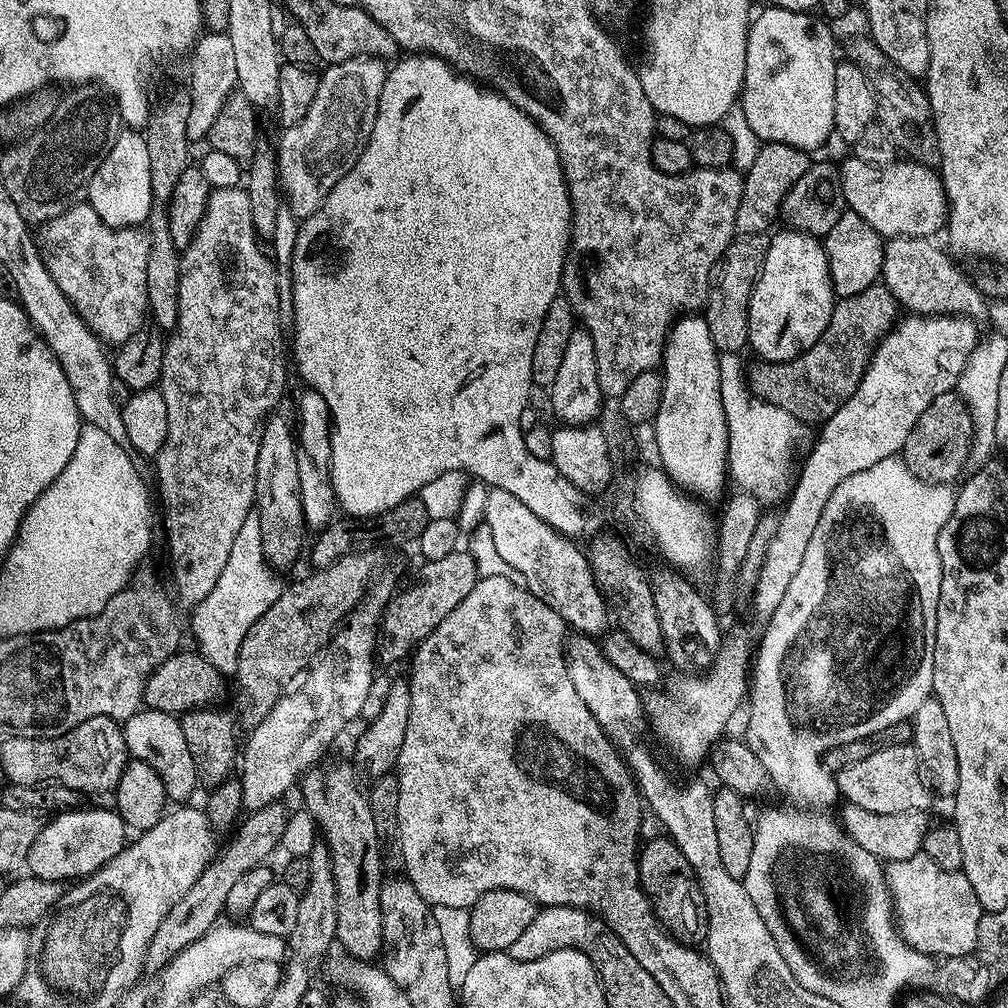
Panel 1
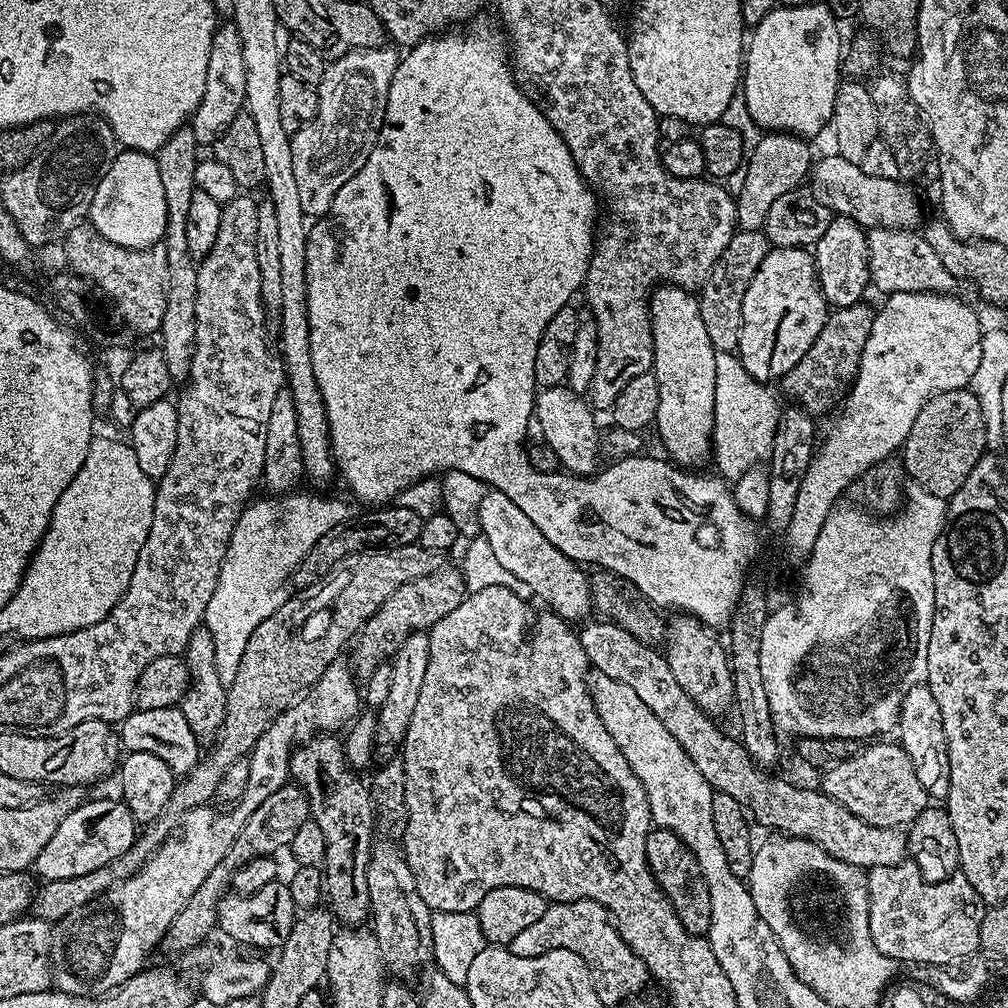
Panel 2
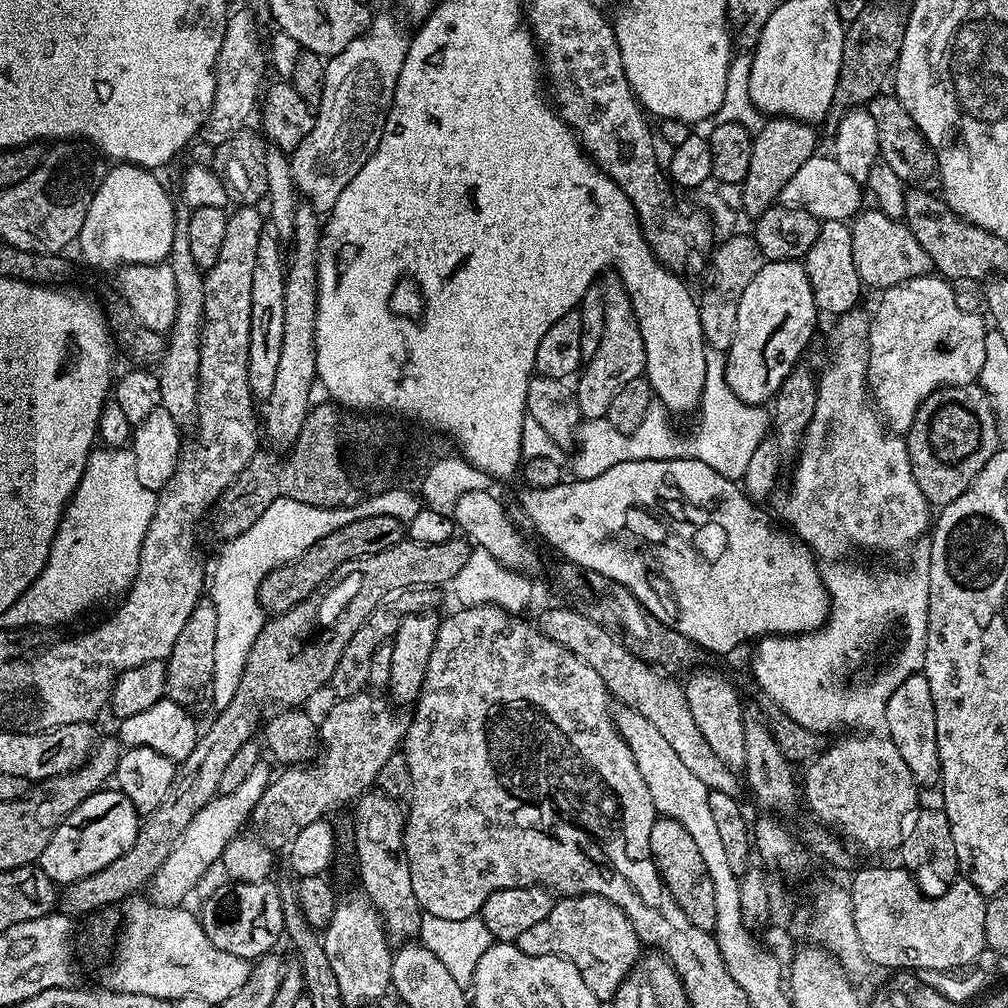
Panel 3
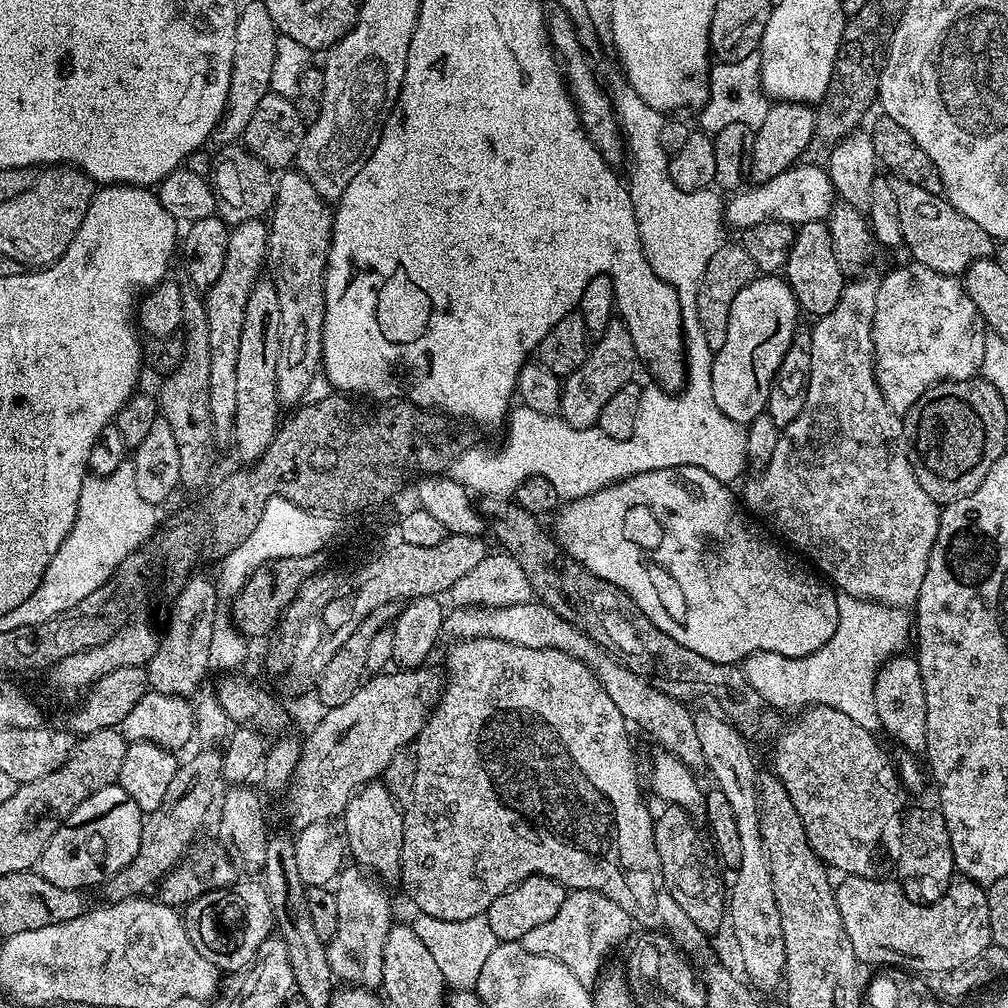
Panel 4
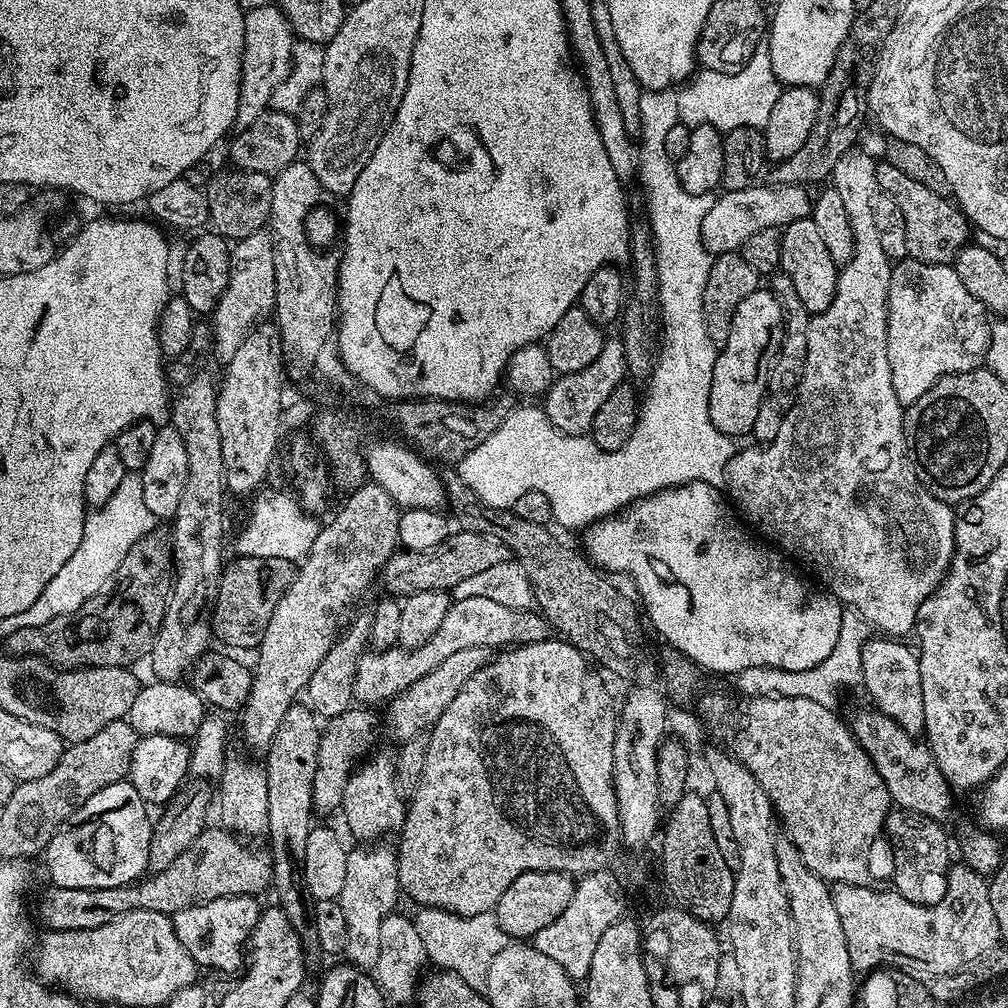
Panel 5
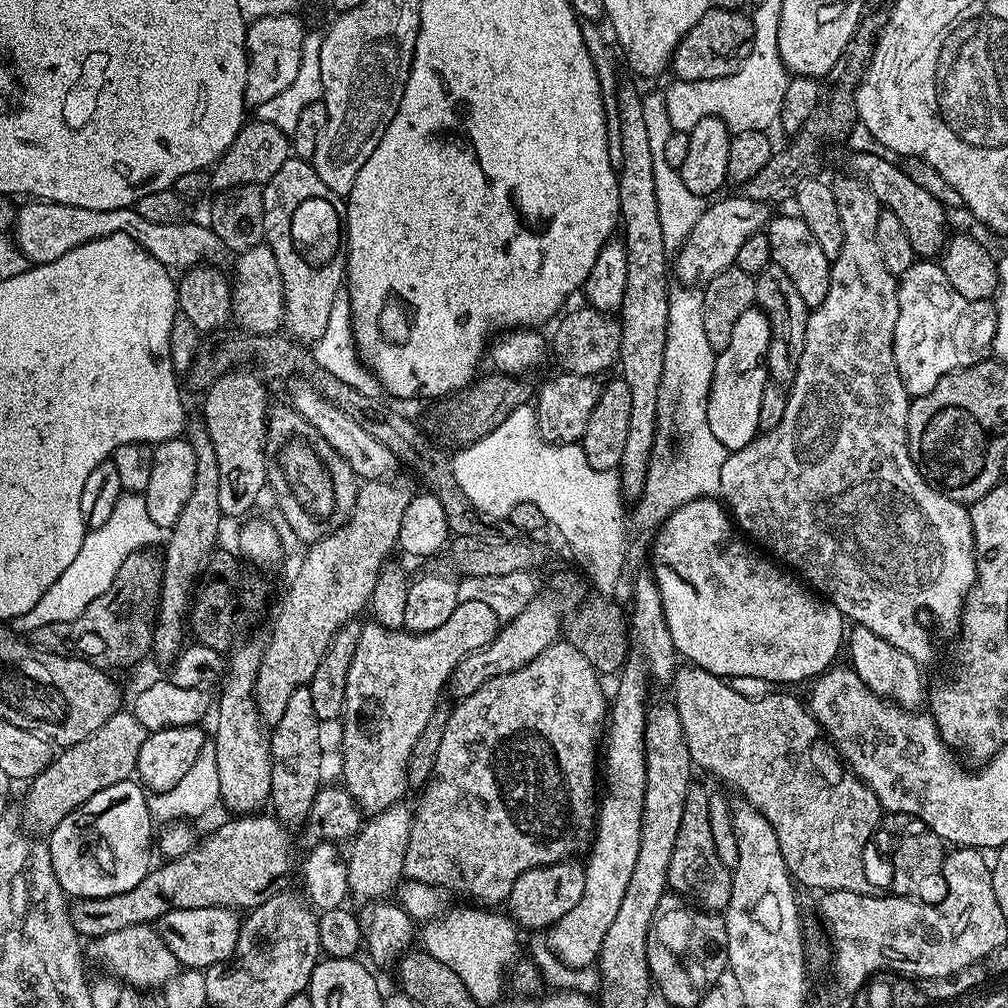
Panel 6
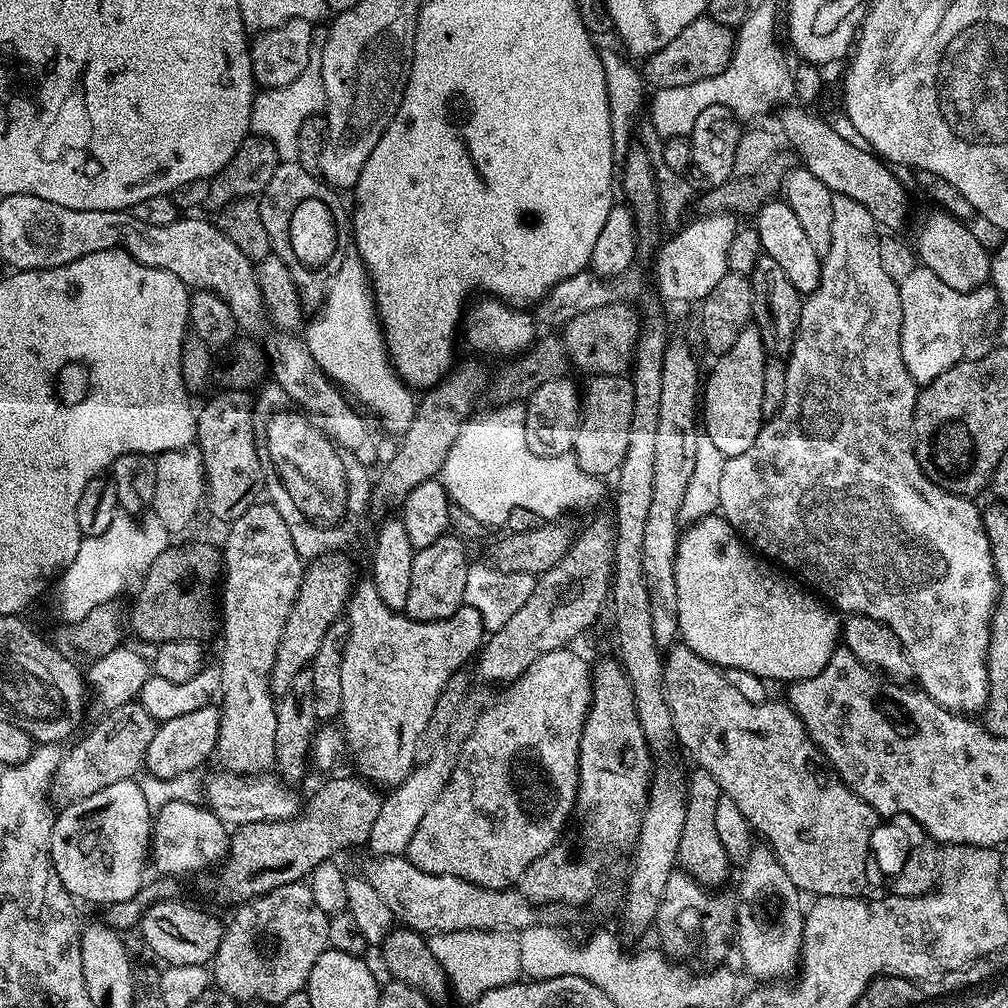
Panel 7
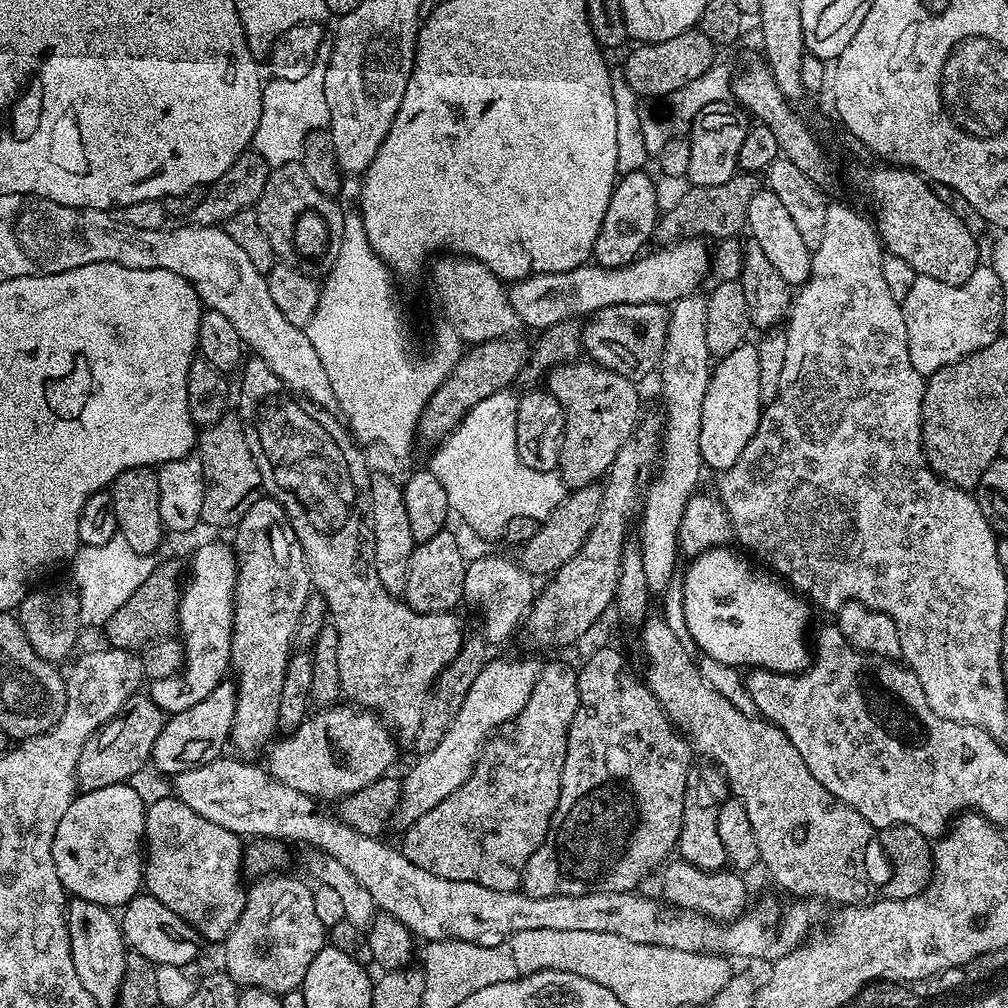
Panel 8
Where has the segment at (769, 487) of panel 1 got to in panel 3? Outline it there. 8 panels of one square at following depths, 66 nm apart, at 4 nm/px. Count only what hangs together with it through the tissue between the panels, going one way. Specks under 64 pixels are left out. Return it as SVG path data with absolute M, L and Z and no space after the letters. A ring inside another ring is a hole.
M708 348L706 354L706 380L704 389L700 395L698 407L698 417L700 421L696 424L696 433L688 436L683 440L674 429L668 425L670 413L663 403L654 402L646 410L646 418L642 418L642 426L638 426L638 430L627 434L621 434L613 430L612 425L604 420L584 420L578 429L578 443L575 445L576 453L572 456L572 473L571 475L577 480L585 480L586 478L594 478L598 474L602 474L602 470L606 470L610 466L614 466L618 462L634 462L635 460L679 460L681 458L691 458L706 462L706 466L710 466L710 470L718 470L718 474L722 474L722 478L730 478L737 482L743 481L746 474L746 462L750 462L750 457L754 455L754 450L758 448L760 443L766 439L770 432L770 416L763 407L747 404L737 398L732 393L730 386L724 377L724 365L726 363L725 353Z

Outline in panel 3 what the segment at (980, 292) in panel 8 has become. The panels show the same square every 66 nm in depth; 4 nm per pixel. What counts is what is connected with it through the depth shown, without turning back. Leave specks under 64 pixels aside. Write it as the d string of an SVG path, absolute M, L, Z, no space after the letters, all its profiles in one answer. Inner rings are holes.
M929 274L902 280L893 288L885 288L879 293L880 301L876 304L876 313L874 311L871 313L868 326L868 391L871 403L876 411L880 413L884 423L897 434L906 434L910 430L910 426L914 422L914 414L918 414L918 406L922 406L922 402L931 392L936 392L939 388L949 384L975 384L979 381L982 362L986 362L986 334L989 329L984 325L985 317L983 315L980 317L978 313L963 308L956 301L956 292L952 288L955 287L939 274Z

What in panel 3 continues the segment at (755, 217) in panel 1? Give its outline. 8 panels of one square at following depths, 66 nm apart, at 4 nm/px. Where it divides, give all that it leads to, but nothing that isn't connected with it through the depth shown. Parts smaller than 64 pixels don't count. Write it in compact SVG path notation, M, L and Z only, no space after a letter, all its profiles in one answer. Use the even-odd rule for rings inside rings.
M789 116L765 119L764 128L752 137L750 170L746 170L743 183L743 214L755 218L773 207L780 197L782 186L786 186L786 182L797 172L798 166L817 155L816 130L813 125L805 124L802 120L791 120Z

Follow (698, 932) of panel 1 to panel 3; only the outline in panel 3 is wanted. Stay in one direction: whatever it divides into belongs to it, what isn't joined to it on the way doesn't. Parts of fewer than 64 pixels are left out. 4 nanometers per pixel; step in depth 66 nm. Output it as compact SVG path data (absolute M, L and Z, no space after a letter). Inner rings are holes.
M669 816L657 818L650 830L650 854L656 863L656 871L664 880L664 887L670 890L674 902L682 906L682 914L686 914L686 918L690 918L698 930L715 933L718 914L714 907L714 882L710 882L706 862L702 862L702 853L682 822L674 822L674 818Z

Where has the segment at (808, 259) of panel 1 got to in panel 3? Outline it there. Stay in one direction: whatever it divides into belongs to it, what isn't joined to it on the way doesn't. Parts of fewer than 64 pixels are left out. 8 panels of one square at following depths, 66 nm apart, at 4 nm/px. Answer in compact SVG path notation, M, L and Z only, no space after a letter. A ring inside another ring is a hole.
M769 260L754 274L750 286L746 286L742 294L742 302L738 302L738 322L734 342L728 347L724 377L730 390L739 400L747 404L764 406L776 395L782 382L797 364L801 363L804 351L812 340L812 331L816 328L818 309L814 302L814 294L810 280L800 260Z

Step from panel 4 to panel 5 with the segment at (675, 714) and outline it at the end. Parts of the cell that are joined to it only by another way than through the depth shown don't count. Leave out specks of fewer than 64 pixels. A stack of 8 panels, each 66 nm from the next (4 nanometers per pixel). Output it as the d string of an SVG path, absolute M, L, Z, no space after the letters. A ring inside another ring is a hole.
M491 598L453 599L450 610L446 610L446 618L442 618L442 626L438 626L438 631L435 632L434 638L430 638L430 642L422 642L422 646L418 648L397 646L365 652L356 671L355 699L364 706L391 702L414 681L430 674L442 662L446 662L450 654L458 650L487 650L496 647L499 649L501 646L537 644L549 639L549 636L550 625L539 611L502 606L502 602L493 602Z

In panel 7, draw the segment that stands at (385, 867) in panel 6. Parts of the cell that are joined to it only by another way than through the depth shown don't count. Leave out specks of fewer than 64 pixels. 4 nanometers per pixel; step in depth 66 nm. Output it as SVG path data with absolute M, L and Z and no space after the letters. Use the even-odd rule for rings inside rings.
M441 750L434 758L430 758L430 762L417 764L406 778L406 782L391 789L381 799L378 818L370 829L370 838L366 845L367 851L372 851L373 857L404 856L407 853L410 838L414 838L414 830L418 830L418 822L422 822L426 810L430 810L430 806L438 802L438 794L442 794L442 790L452 779L454 760L446 753L447 751Z

